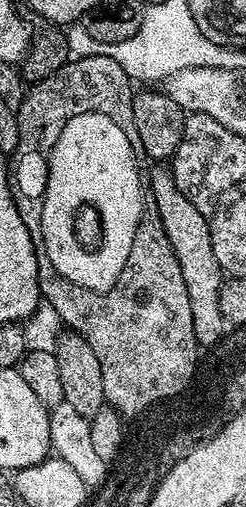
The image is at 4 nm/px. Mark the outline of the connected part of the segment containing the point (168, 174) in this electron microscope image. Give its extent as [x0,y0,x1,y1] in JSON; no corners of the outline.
[150,167,226,341]

